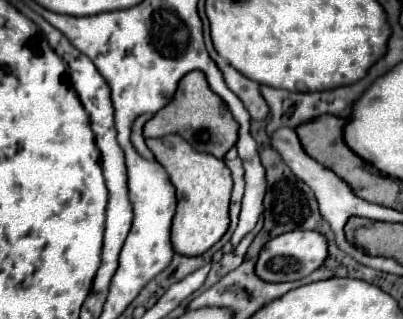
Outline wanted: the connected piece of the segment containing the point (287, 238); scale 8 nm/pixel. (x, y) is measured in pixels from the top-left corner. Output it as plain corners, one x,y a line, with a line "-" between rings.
294,230
280,234
264,244
256,262
256,276
264,282
290,282
308,276
310,272
318,270
322,260
328,256
326,238
320,232
310,230

